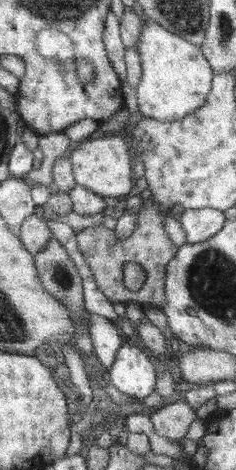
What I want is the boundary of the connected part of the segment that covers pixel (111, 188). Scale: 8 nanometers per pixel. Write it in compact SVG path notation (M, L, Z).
M118 133L105 134L98 139L80 141L75 150L70 152L70 162L75 184L101 197L120 197L127 195L134 175L132 174L132 156L130 146Z

